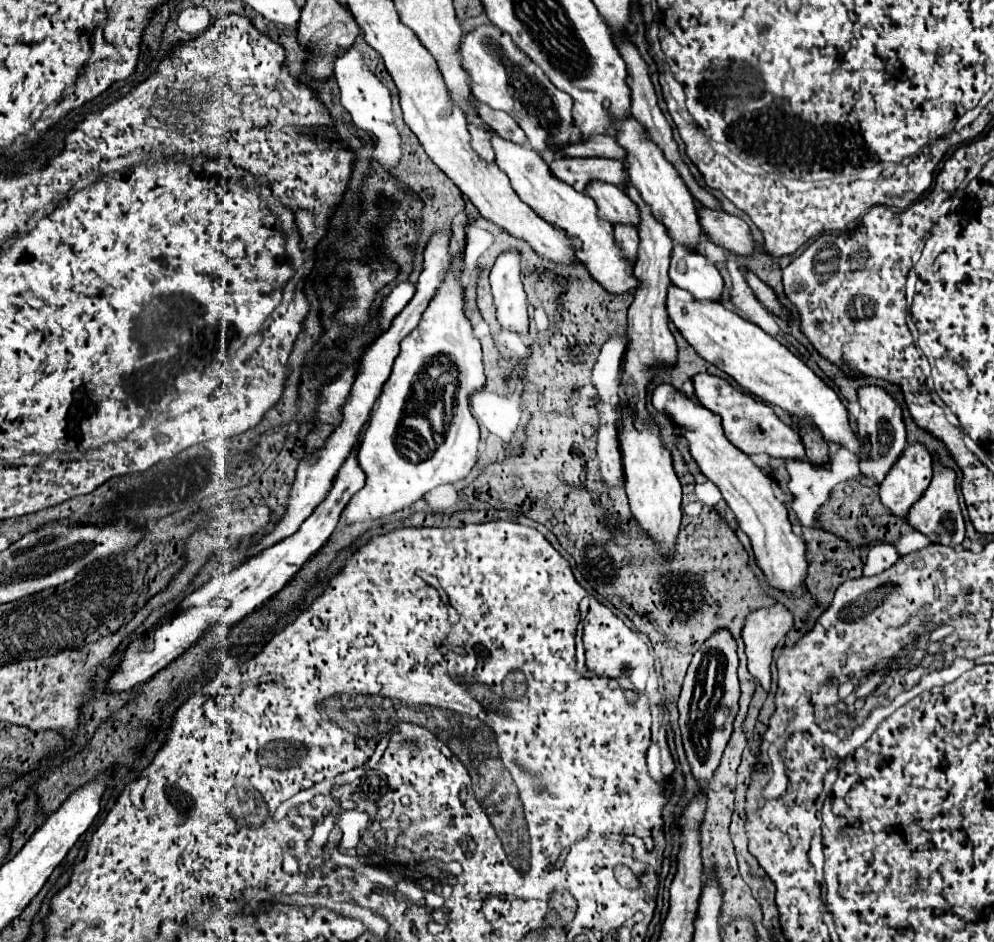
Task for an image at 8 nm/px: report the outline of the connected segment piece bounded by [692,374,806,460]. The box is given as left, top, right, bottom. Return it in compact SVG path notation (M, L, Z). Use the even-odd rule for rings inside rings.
M696 374L692 382L694 382L694 390L696 390L696 396L702 402L702 406L722 418L722 426L726 430L726 438L736 448L740 448L744 454L768 454L772 458L782 458L782 460L790 460L790 458L800 460L800 458L806 456L804 454L804 446L800 444L798 432L792 426L784 424L772 412L772 408L768 404L758 402L750 394L732 388L732 384L728 384L720 376Z

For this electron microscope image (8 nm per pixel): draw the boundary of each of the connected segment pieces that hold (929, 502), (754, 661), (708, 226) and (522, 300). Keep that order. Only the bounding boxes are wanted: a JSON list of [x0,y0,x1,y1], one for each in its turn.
[[908,464,964,548],[742,604,792,688],[698,208,754,256],[490,250,528,336]]

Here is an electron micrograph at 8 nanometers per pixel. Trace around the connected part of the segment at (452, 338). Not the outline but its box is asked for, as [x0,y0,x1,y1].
[342,220,486,526]

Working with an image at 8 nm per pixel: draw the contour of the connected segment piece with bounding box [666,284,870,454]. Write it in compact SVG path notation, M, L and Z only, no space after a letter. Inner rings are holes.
M676 284L668 286L666 312L670 322L696 350L696 354L706 362L718 366L728 376L732 376L744 390L768 404L784 408L792 416L814 420L824 440L836 442L854 454L868 452L870 444L866 440L860 442L856 432L852 432L852 426L848 422L848 410L840 402L838 394L832 388L828 388L784 344L766 334L762 328L738 316L736 312L726 310L720 302L696 300L692 294L678 288Z

